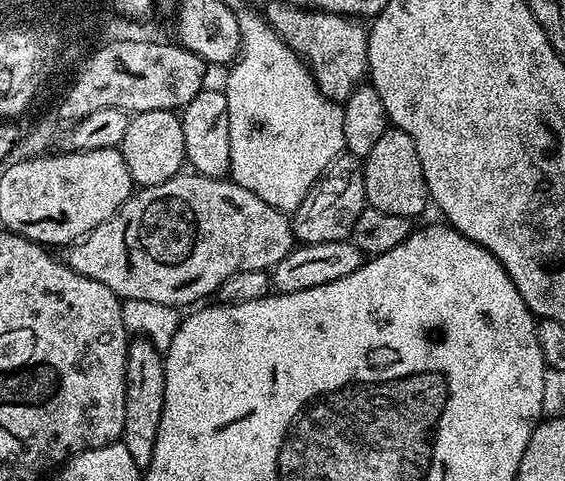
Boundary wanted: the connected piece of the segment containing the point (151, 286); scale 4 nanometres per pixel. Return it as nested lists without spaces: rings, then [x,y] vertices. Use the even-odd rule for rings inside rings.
[[[180,173],[174,175],[169,181],[165,181],[161,185],[139,187],[132,194],[131,198],[126,199],[119,206],[115,214],[108,217],[101,225],[93,228],[89,234],[75,240],[74,243],[66,248],[67,255],[65,254],[65,262],[77,273],[81,273],[85,277],[93,277],[93,281],[101,281],[101,285],[105,285],[105,289],[109,289],[114,295],[118,295],[120,300],[157,301],[166,307],[184,309],[183,307],[188,306],[187,308],[190,308],[192,305],[203,301],[198,301],[198,299],[203,299],[206,295],[214,296],[218,292],[220,285],[225,281],[229,281],[229,277],[233,277],[233,273],[245,273],[249,269],[267,271],[275,267],[290,253],[296,246],[296,243],[295,231],[291,228],[291,220],[288,212],[273,209],[273,205],[265,205],[265,201],[261,201],[261,197],[257,197],[257,193],[253,193],[249,189],[231,182],[230,178],[227,177],[214,179],[213,177],[205,177],[198,173]]]

